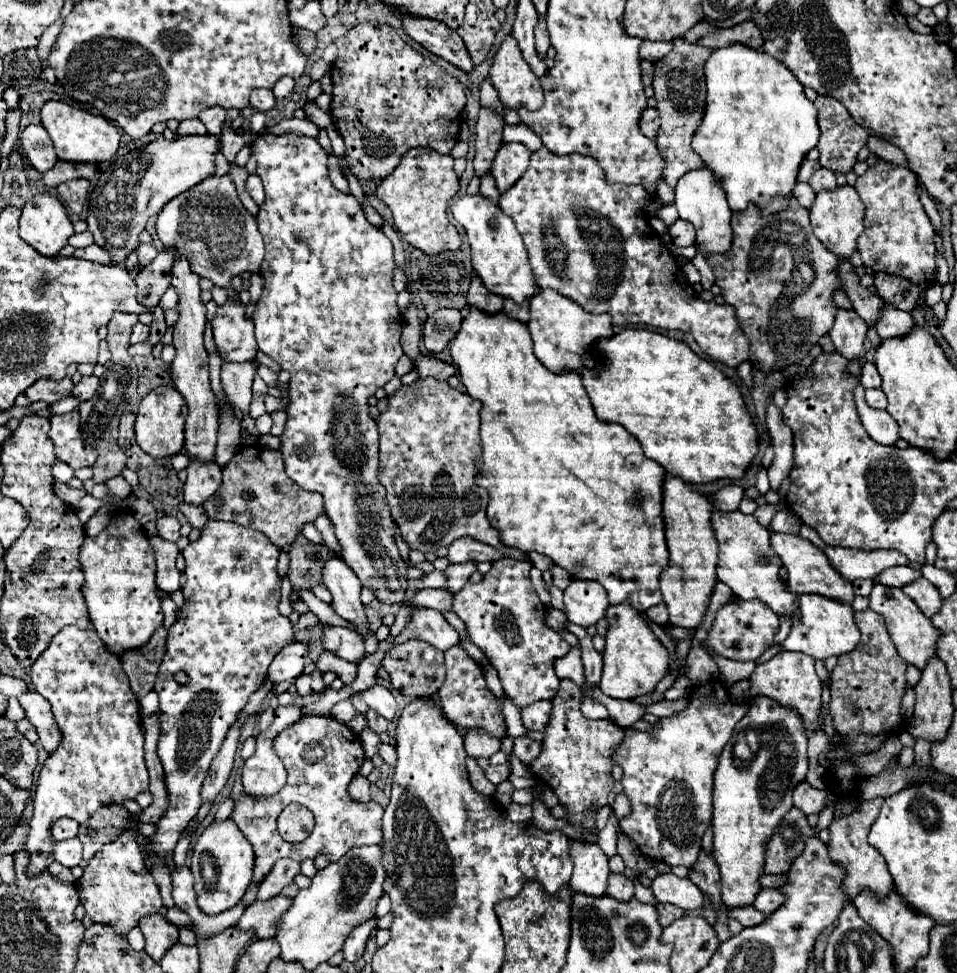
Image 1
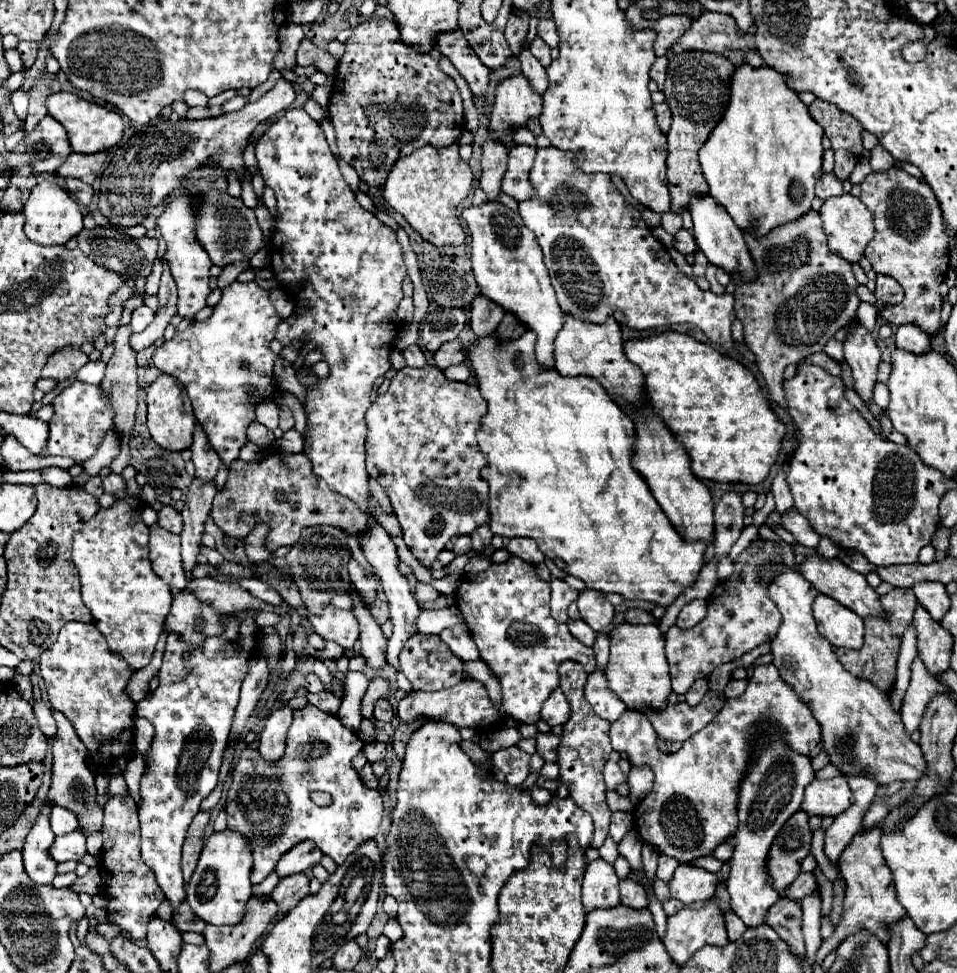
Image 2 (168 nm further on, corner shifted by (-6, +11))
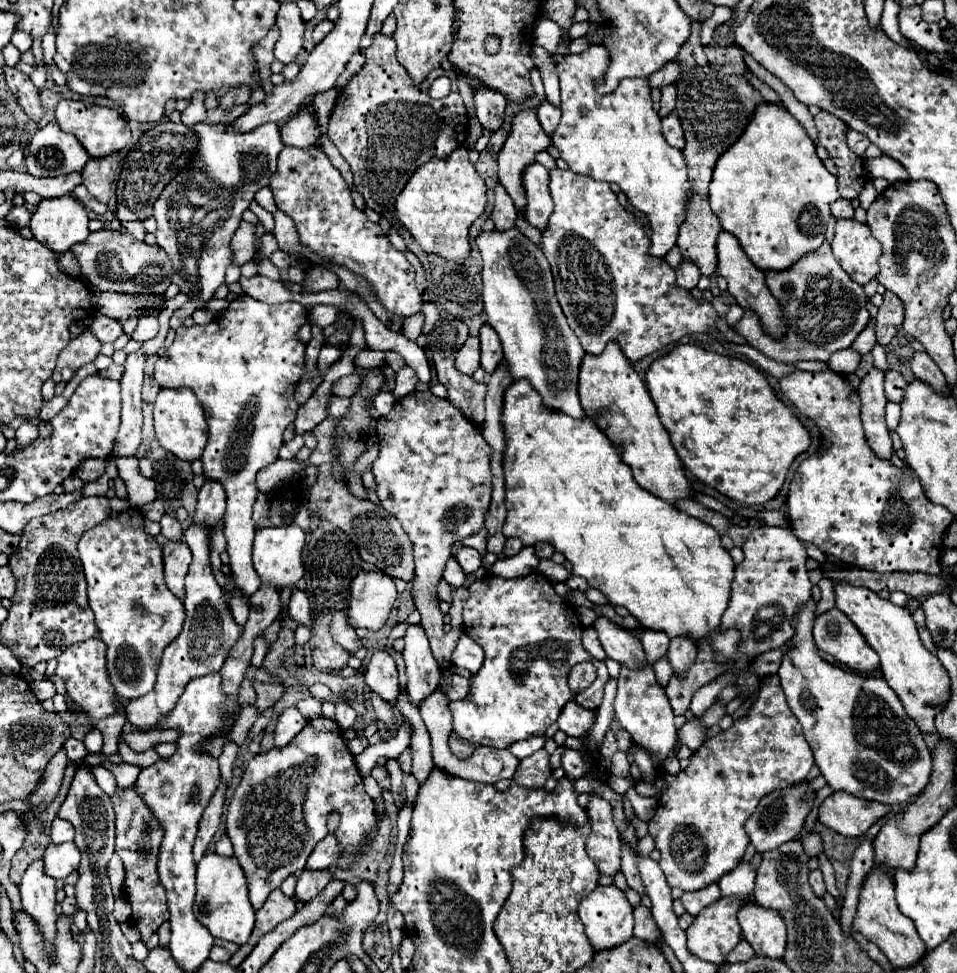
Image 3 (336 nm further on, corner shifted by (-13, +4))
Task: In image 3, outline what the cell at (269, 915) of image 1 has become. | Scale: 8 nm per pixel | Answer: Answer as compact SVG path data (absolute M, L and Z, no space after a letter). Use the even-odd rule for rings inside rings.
M302 870L302 874L298 876L298 884L296 884L296 900L300 902L308 902L312 900L312 896L316 896L318 892L324 890L324 886L332 880L332 872L326 870Z

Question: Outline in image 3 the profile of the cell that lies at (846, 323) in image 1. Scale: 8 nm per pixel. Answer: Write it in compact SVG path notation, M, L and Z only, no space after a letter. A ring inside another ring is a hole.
M870 370L862 378L858 394L862 398L862 424L866 440L878 458L890 460L894 448L884 422L884 406L888 402L884 396L884 372Z

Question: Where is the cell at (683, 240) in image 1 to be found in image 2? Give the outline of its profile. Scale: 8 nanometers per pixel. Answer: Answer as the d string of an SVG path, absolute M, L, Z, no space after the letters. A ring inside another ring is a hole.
M687 229L677 231L677 235L675 235L675 243L673 243L673 245L675 245L675 249L677 249L679 253L683 253L683 255L693 253L693 251L695 251L695 247L697 247L693 233L691 233L691 231L687 231Z

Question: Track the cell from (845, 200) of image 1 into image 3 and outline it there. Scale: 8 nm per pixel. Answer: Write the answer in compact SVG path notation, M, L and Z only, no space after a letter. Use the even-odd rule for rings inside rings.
M838 220L832 240L832 252L844 272L860 286L868 284L878 274L878 258L882 254L866 224L856 220Z

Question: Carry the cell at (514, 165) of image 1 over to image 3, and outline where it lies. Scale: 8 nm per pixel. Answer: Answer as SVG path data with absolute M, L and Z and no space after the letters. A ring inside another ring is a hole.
M534 162L526 168L524 172L524 188L526 188L526 198L528 198L526 220L540 232L546 230L548 218L554 210L548 184L550 184L550 174L542 164Z

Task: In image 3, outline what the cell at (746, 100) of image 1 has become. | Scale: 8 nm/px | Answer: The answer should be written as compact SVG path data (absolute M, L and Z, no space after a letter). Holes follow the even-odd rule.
M760 104L756 120L748 124L748 132L720 156L716 172L710 184L710 208L718 216L722 228L738 238L742 250L752 260L752 264L762 272L788 270L802 256L816 252L824 242L826 224L830 220L830 204L838 200L836 178L824 168L822 160L816 156L816 146L804 132L804 128L790 116L786 108L776 108L772 104Z

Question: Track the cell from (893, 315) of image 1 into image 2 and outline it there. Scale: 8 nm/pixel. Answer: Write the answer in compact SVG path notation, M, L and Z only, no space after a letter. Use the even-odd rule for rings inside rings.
M917 325L895 327L895 339L897 339L897 347L905 349L909 353L925 353L931 347L929 335Z

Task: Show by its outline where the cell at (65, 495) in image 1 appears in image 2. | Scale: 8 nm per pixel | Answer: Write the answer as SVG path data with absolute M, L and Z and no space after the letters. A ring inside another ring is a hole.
M93 475L85 485L83 485L83 489L87 491L87 493L91 493L93 497L101 497L103 495L103 487L101 487L101 477L99 475Z

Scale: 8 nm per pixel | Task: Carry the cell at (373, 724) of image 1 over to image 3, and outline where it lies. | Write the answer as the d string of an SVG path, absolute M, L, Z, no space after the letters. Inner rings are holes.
M370 694L370 702L372 702L372 706L374 706L374 710L376 710L376 716L378 716L378 720L382 720L384 724L392 724L394 722L394 714L392 714L392 706L386 702L386 700L382 700L378 694Z

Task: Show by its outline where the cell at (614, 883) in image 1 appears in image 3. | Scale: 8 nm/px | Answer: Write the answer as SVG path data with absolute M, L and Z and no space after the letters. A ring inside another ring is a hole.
M636 906L634 908L634 936L636 938L642 938L648 946L658 946L660 944L660 928L656 926L656 922L652 920L652 914L648 908L644 906Z

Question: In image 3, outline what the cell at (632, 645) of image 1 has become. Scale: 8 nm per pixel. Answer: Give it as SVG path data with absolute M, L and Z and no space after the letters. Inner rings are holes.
M650 664L646 668L642 668L640 672L632 672L630 668L622 666L620 678L618 678L614 710L616 710L616 716L622 724L622 728L632 736L634 744L642 746L644 750L648 750L648 754L652 754L660 760L672 752L672 748L676 744L674 712L672 712L672 708L668 708L666 692L658 686Z

